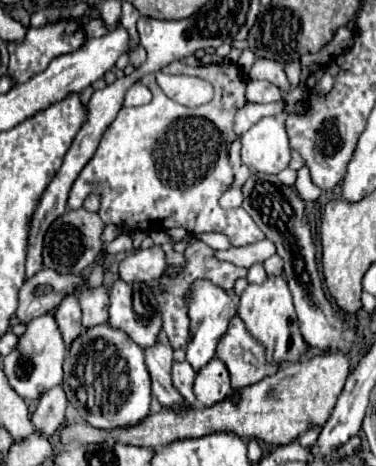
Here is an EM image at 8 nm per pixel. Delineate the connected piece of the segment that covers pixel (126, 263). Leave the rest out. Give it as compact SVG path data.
M152 246L148 250L138 250L130 256L126 256L120 262L118 276L126 284L136 284L136 282L152 282L154 278L160 278L164 272L166 260L164 260L164 250L160 246Z

